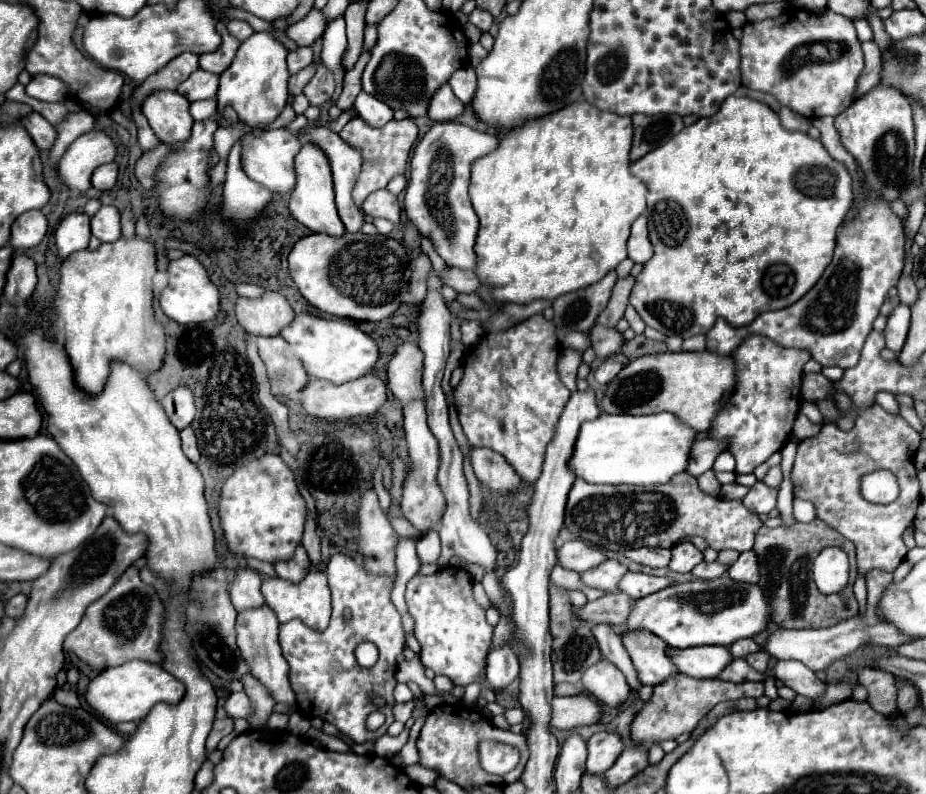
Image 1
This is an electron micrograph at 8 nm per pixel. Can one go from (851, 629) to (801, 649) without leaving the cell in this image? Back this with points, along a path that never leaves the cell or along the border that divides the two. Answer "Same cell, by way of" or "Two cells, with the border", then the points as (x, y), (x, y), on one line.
Same cell, by way of (822, 637)

